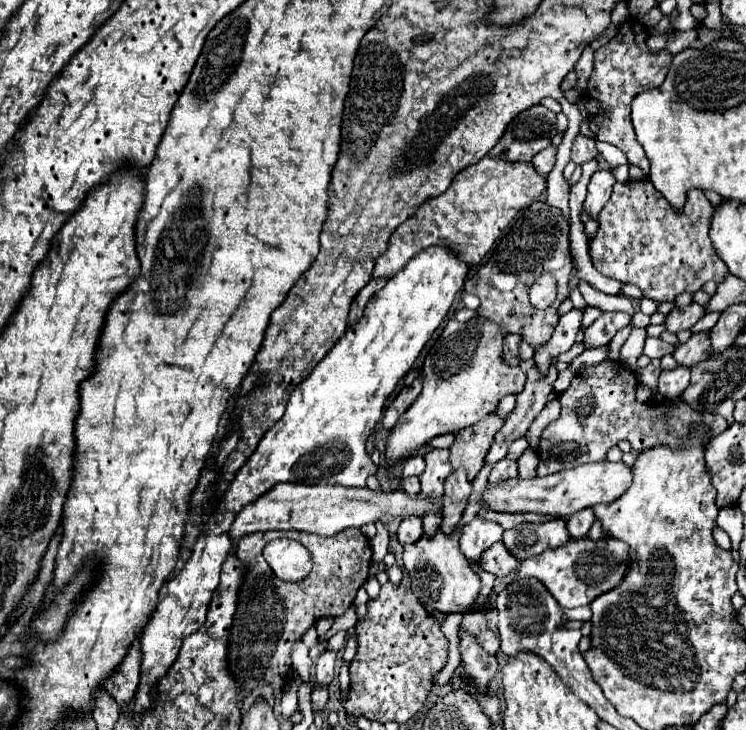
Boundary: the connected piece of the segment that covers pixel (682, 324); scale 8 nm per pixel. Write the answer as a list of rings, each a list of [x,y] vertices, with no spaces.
[[[696,302],[688,304],[688,306],[680,306],[674,308],[668,318],[666,318],[666,328],[670,332],[680,332],[680,330],[688,330],[692,328],[702,316],[706,314],[706,306],[700,306]]]

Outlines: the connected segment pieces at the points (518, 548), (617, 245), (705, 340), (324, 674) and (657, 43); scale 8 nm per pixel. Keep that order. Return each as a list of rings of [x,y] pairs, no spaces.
[[[554,518],[540,524],[520,524],[512,530],[506,530],[502,542],[518,560],[526,560],[530,556],[538,556],[546,548],[558,548],[570,538],[572,536],[566,528],[566,520]]]
[[[648,178],[638,180],[638,182],[632,182],[632,180],[616,182],[612,198],[606,202],[602,212],[598,214],[598,222],[600,222],[598,236],[590,240],[590,256],[592,256],[594,268],[608,278],[616,278],[620,282],[640,286],[646,298],[652,298],[658,302],[672,302],[682,292],[698,292],[708,280],[722,282],[728,274],[728,268],[714,252],[712,242],[708,238],[708,228],[710,228],[708,224],[710,224],[712,214],[714,214],[714,206],[698,188],[692,188],[688,192],[684,208],[676,210],[650,184]]]
[[[710,330],[696,332],[690,336],[686,344],[678,344],[674,350],[674,358],[680,366],[694,366],[710,356]]]
[[[326,646],[314,666],[316,684],[330,684],[334,680],[334,662],[336,662],[336,652],[330,646]]]
[[[652,34],[648,40],[646,40],[646,46],[652,54],[660,52],[666,48],[666,40],[668,40],[668,34]]]

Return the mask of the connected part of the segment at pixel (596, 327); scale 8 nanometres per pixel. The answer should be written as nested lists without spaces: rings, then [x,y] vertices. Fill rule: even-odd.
[[[604,312],[590,328],[584,332],[584,346],[586,348],[598,348],[608,344],[614,334],[630,324],[630,316],[624,312]]]

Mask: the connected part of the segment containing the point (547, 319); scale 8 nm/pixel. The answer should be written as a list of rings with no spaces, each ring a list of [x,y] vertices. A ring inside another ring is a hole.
[[[534,202],[532,208],[522,212],[522,216],[508,228],[496,246],[486,264],[482,264],[468,280],[464,290],[472,292],[480,298],[478,314],[486,316],[508,328],[512,334],[520,334],[530,346],[540,348],[554,332],[558,322],[558,306],[570,296],[568,278],[572,272],[570,258],[570,238],[568,238],[568,222],[564,220],[558,208],[550,208],[546,202]],[[550,272],[558,280],[558,298],[544,312],[532,308],[528,300],[528,290],[540,274]]]

